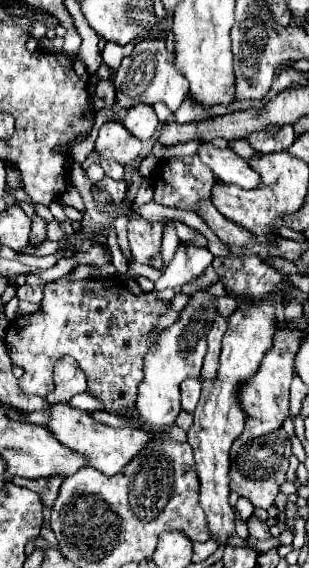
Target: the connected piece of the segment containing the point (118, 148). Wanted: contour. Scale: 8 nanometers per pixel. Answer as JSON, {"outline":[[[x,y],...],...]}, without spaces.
{"outline":[[[104,123],[98,131],[94,149],[104,159],[114,159],[122,165],[130,165],[138,159],[142,143],[136,141],[120,123]]]}

